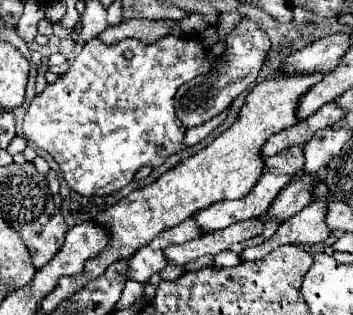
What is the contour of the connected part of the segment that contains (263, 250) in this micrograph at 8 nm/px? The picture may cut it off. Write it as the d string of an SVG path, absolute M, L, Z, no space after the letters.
M315 199L303 211L299 211L297 215L281 223L277 233L269 241L245 249L239 255L241 261L257 261L269 255L273 249L287 245L287 243L295 243L295 245L323 243L331 235L331 229L325 223L325 213L327 213L325 199Z

